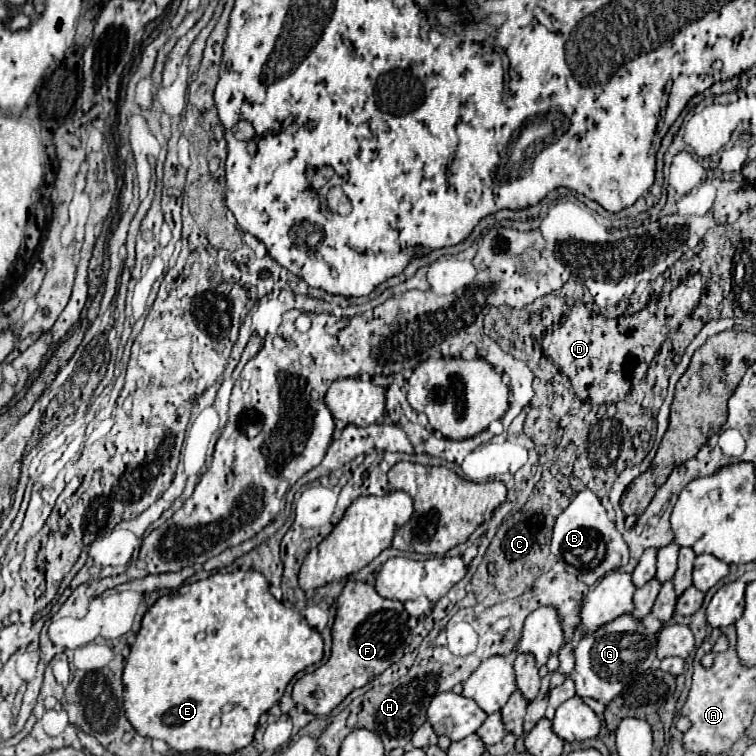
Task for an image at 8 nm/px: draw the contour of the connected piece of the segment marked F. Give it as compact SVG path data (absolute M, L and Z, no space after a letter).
M349 579L337 599L337 615L333 623L333 647L327 663L311 673L305 673L293 685L293 701L303 705L307 713L327 715L335 709L351 691L367 685L379 677L387 667L403 657L407 645L407 611L403 603L381 597L373 585Z

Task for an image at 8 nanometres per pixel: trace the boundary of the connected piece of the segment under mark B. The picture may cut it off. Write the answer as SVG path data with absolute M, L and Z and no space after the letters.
M581 491L569 507L557 517L551 539L551 553L563 561L565 571L579 577L583 583L593 585L607 573L627 565L629 547L617 531L615 523L607 517L605 507L593 491Z

